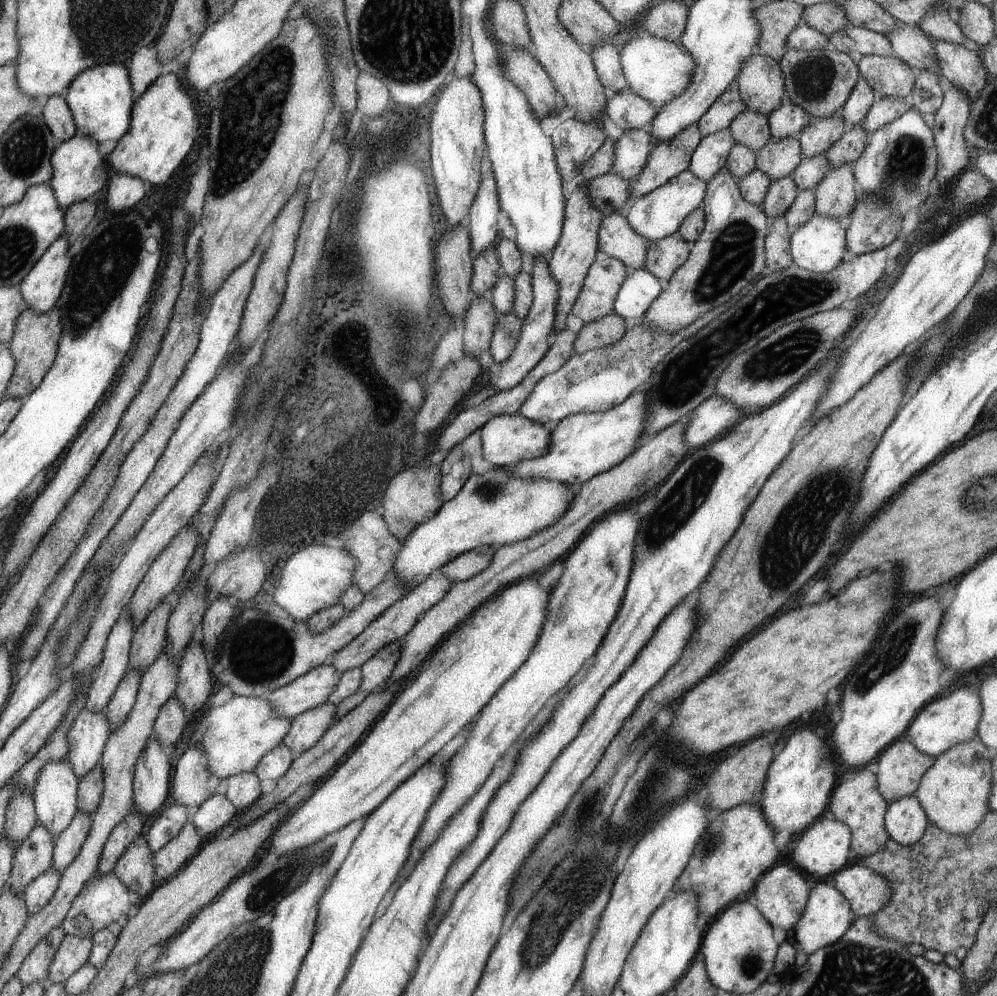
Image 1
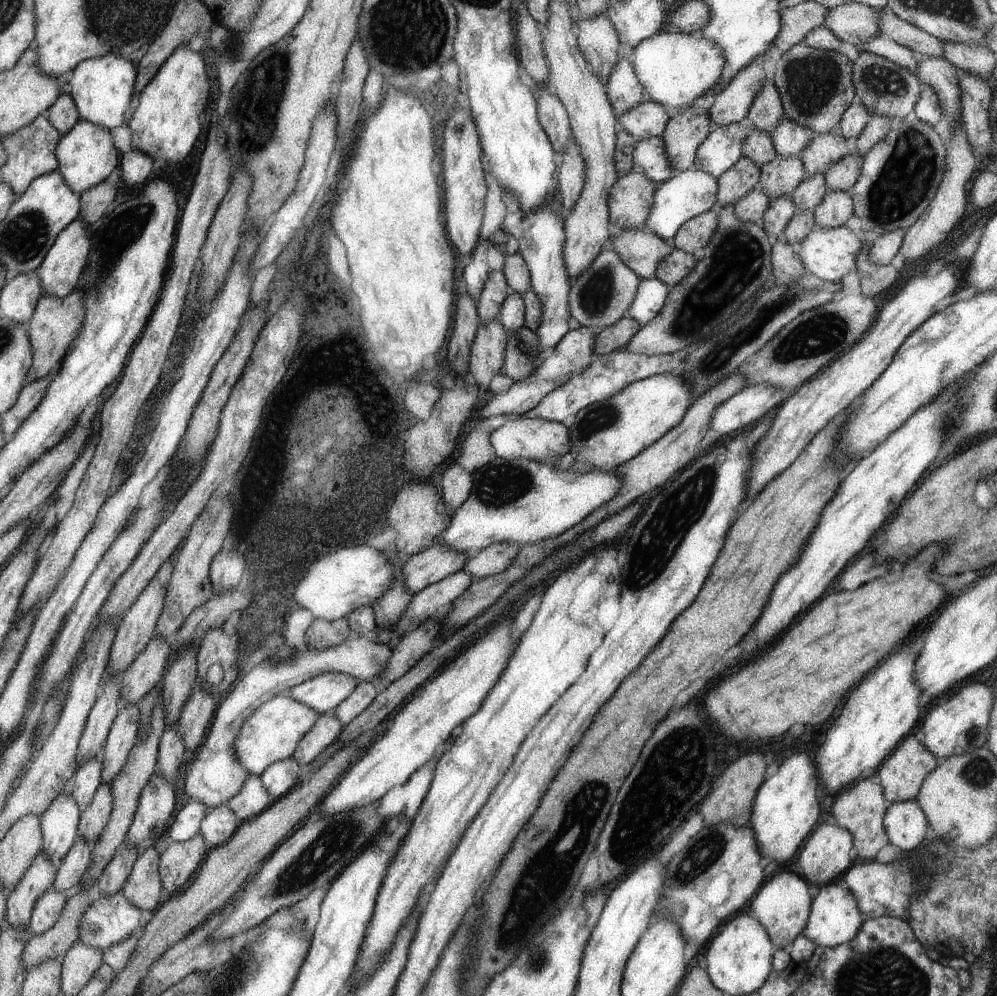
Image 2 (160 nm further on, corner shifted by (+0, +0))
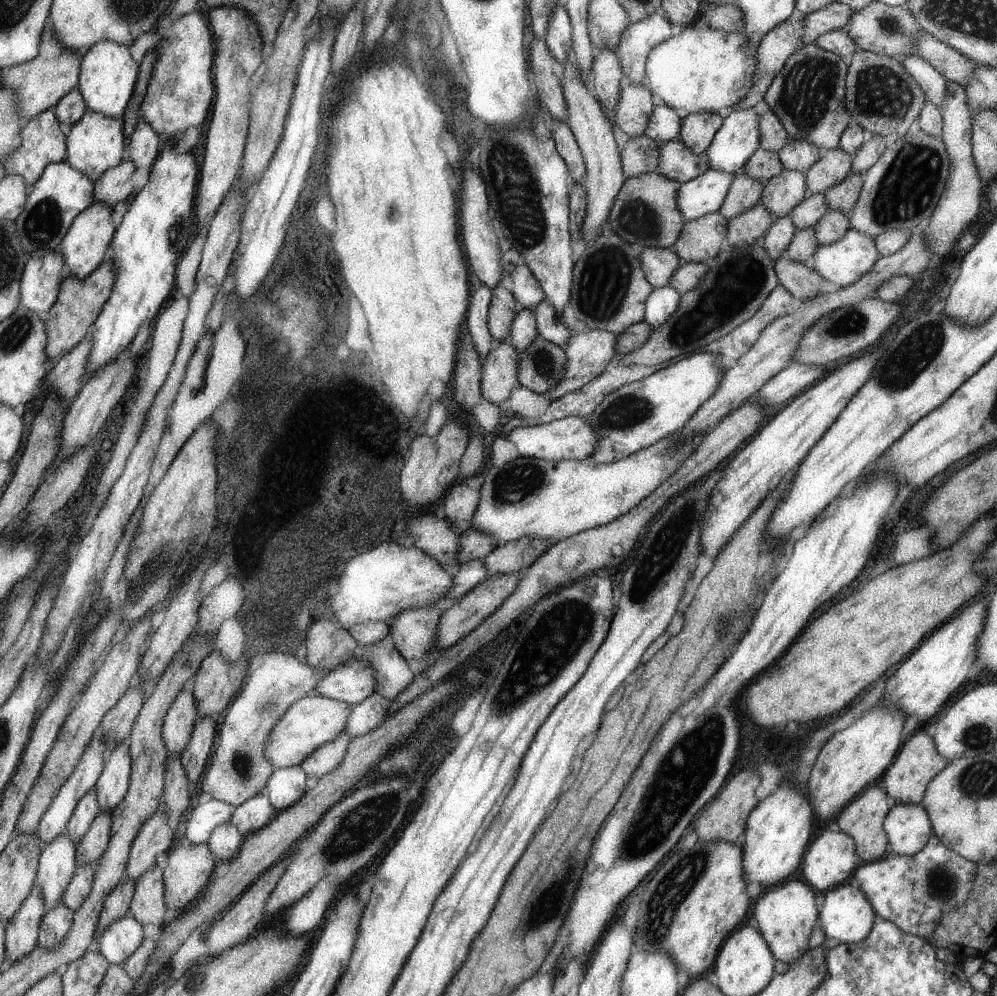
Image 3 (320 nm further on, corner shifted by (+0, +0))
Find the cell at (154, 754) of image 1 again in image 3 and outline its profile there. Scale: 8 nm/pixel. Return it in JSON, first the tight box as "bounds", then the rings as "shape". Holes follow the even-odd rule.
{"bounds":[126,808,174,880],"shape":[[[160,808],[143,824],[138,839],[132,845],[127,862],[126,879],[137,880],[158,865],[158,854],[166,854],[166,848],[172,846],[174,832],[168,826],[167,810]]]}

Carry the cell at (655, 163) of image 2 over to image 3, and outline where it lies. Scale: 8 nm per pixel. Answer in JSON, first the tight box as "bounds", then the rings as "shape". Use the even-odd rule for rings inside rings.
{"bounds":[657,140,711,184],"shape":[[[680,140],[660,144],[657,172],[680,184],[691,181],[710,170],[711,162],[705,153],[695,153]]]}

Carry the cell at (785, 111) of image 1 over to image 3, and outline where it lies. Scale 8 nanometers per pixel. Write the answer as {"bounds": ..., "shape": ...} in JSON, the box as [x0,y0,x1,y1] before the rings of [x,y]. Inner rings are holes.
{"bounds":[779,139,826,173],"shape":[[[790,139],[779,152],[782,158],[783,168],[789,171],[804,173],[820,160],[826,150],[822,147],[810,144],[808,141]]]}

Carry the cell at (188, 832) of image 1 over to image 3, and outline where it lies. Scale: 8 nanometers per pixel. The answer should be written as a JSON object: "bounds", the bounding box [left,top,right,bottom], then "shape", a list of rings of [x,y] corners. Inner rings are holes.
{"bounds":[163,841,214,910],"shape":[[[182,841],[177,844],[172,852],[166,856],[167,862],[164,864],[163,883],[165,886],[165,903],[172,910],[186,910],[186,906],[198,898],[202,890],[206,890],[207,884],[211,882],[214,875],[214,862],[211,850],[208,850],[207,843],[195,845]]]}

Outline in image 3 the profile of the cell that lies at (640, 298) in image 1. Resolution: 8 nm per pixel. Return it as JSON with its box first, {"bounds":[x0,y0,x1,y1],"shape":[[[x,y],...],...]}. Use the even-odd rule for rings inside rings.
{"bounds":[646,287,682,330],"shape":[[[672,287],[654,289],[646,302],[646,322],[652,330],[659,329],[679,310],[682,294]]]}

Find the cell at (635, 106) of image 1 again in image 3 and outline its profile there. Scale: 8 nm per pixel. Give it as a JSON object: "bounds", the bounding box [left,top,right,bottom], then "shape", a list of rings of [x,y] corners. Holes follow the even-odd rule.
{"bounds":[645,102,681,144],"shape":[[[657,102],[645,134],[659,144],[679,140],[681,120],[676,110]]]}

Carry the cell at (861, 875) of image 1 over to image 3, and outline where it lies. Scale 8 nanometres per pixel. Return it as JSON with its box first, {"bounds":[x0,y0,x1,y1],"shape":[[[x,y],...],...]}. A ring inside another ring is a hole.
{"bounds":[854,834,977,941],"shape":[[[932,834],[930,840],[914,856],[894,855],[884,857],[884,860],[875,860],[871,863],[862,863],[856,868],[854,882],[863,889],[871,899],[875,911],[885,921],[894,923],[902,932],[930,941],[941,916],[951,913],[953,909],[963,905],[968,900],[973,889],[977,864],[957,855],[951,848],[946,848],[940,839]]]}

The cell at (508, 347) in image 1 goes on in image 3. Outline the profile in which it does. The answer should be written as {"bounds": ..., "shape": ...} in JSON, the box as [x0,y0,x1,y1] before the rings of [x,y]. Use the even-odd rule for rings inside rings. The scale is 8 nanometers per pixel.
{"bounds":[518,337,566,395],"shape":[[[538,337],[520,353],[518,378],[522,387],[546,395],[561,381],[566,367],[564,348]]]}

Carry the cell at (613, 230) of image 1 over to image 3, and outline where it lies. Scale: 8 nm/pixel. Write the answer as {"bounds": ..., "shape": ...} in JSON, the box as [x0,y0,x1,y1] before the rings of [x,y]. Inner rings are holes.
{"bounds":[641,247,679,289],"shape":[[[648,247],[641,249],[643,271],[654,289],[668,287],[670,279],[679,267],[679,256],[673,249]]]}

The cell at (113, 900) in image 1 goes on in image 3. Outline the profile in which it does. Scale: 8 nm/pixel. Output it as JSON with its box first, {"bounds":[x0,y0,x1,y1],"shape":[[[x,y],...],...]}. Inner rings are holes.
{"bounds":[88,914,143,968],"shape":[[[129,914],[113,922],[103,933],[96,937],[88,951],[99,952],[110,965],[123,968],[124,962],[136,952],[143,941],[142,925]]]}

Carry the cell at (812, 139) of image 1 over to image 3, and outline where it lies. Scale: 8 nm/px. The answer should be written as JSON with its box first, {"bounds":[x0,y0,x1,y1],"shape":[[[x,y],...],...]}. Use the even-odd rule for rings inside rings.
{"bounds":[805,148,854,195],"shape":[[[842,148],[826,150],[820,160],[805,172],[808,195],[824,194],[830,187],[852,174],[854,157]]]}

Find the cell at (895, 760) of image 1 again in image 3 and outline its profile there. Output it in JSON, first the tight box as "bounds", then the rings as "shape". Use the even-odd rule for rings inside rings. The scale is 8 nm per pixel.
{"bounds":[876,730,949,805],"shape":[[[918,730],[906,742],[903,742],[901,749],[895,756],[895,762],[887,768],[876,786],[885,790],[886,794],[891,796],[897,804],[920,805],[927,786],[937,774],[940,774],[948,766],[948,763],[949,760],[937,751],[933,737],[926,734],[924,730]]]}

